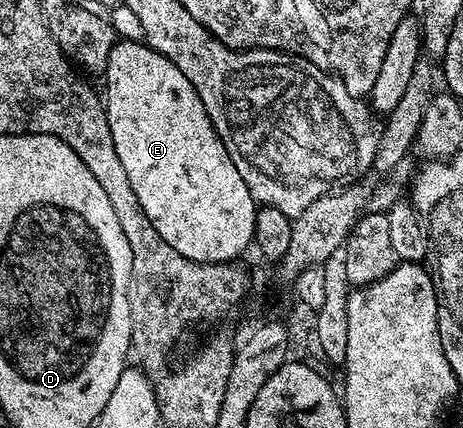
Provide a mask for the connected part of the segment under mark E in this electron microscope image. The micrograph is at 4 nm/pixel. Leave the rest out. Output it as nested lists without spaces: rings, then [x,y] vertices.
[[[134,40],[112,43],[105,65],[106,76],[105,107],[113,146],[117,146],[117,158],[121,158],[129,186],[133,186],[133,194],[137,194],[137,202],[141,202],[141,210],[145,210],[153,230],[157,230],[157,234],[177,250],[177,254],[198,264],[238,261],[238,256],[246,248],[250,249],[255,239],[257,205],[244,179],[233,166],[197,90],[169,58]]]

